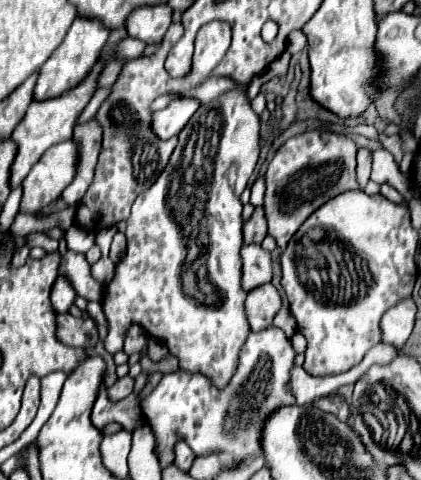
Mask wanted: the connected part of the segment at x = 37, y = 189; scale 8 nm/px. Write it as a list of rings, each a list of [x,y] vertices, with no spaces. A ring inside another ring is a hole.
[[[72,140],[56,144],[24,178],[20,212],[38,214],[48,208],[72,182],[76,172],[76,146]]]

